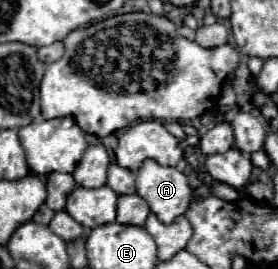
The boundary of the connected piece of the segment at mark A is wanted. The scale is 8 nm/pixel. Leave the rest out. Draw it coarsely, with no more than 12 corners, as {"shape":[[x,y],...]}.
{"shape":[[147,159],[137,193],[161,223],[193,197],[185,173]]}

